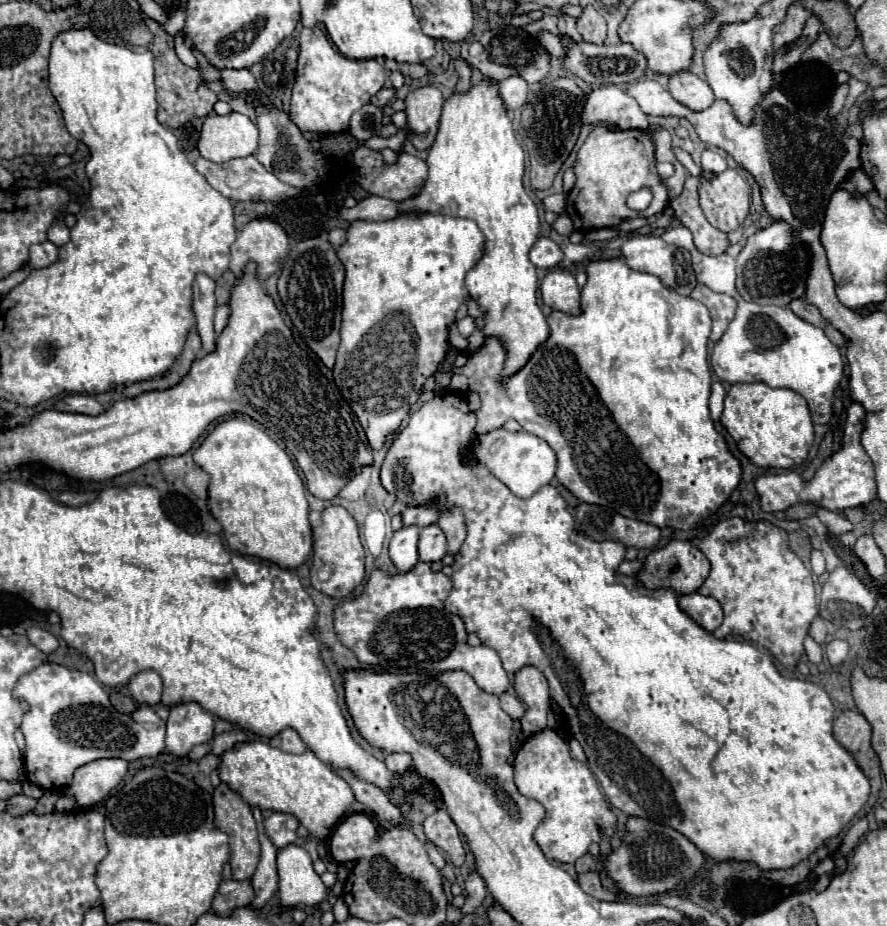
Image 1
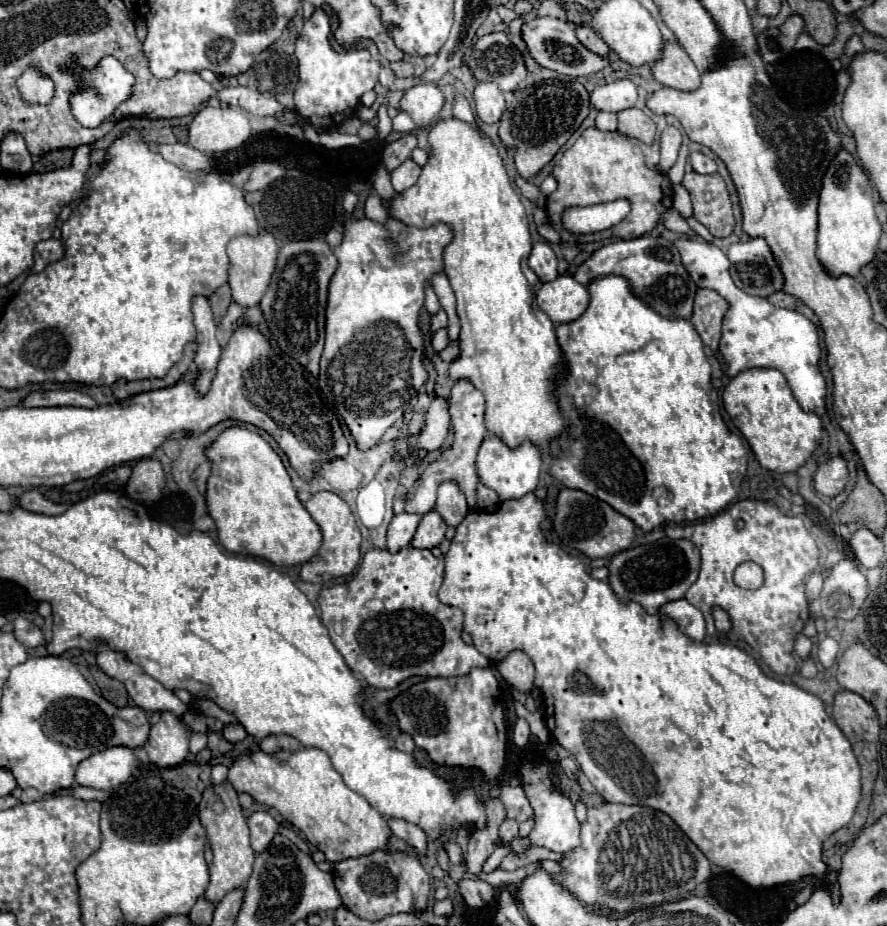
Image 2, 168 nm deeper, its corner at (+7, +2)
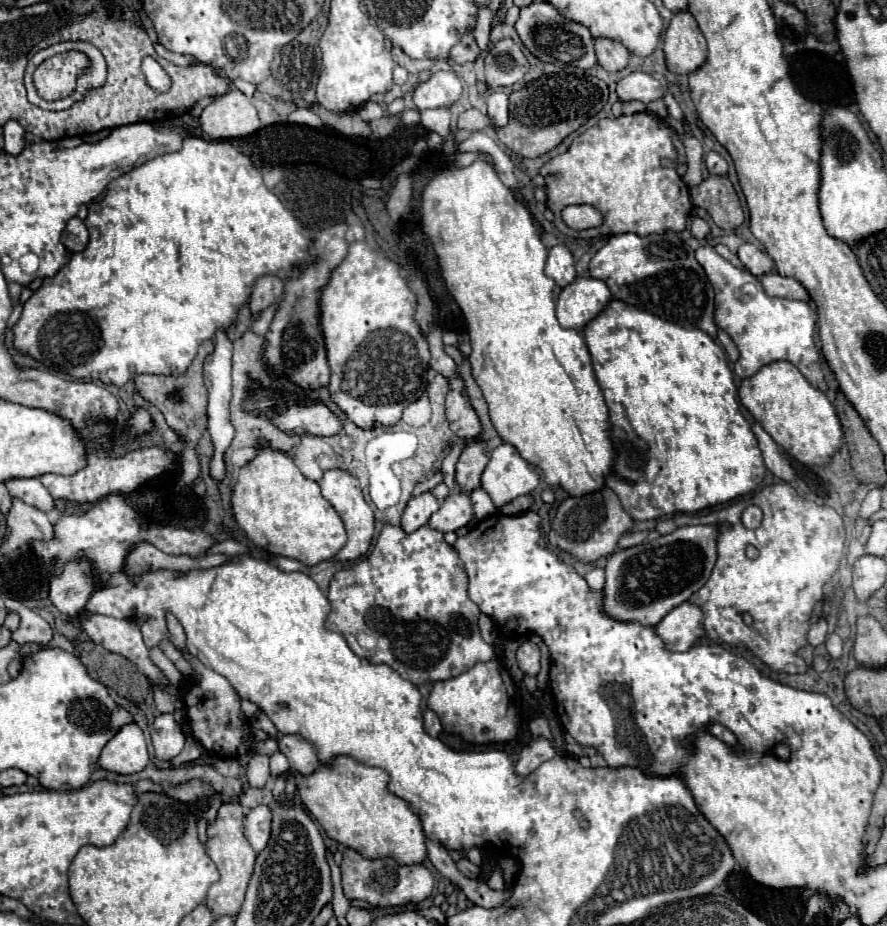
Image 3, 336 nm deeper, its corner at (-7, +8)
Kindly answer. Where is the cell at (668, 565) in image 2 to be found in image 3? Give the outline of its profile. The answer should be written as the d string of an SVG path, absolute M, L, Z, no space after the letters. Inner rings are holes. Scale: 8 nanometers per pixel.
M712 524L682 526L652 542L618 550L608 558L602 612L618 622L640 622L656 626L672 608L698 592L716 564L716 540L720 528Z

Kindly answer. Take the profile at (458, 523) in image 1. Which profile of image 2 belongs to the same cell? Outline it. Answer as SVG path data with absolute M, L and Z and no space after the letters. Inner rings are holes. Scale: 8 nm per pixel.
M444 482L438 488L438 500L436 500L436 508L434 508L448 526L458 526L466 512L468 512L468 504L464 494L458 490L458 486L454 482Z

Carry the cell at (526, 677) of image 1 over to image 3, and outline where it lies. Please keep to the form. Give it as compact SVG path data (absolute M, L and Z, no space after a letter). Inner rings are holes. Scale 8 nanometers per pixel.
M526 640L520 644L516 652L516 660L524 674L536 676L540 672L540 648L532 640Z

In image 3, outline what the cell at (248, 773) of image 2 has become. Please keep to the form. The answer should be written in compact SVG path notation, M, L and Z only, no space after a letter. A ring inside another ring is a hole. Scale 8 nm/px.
M340 756L332 766L320 764L310 776L296 774L302 804L326 830L328 838L360 852L364 858L394 858L398 864L422 864L428 858L420 816L388 790L388 772Z

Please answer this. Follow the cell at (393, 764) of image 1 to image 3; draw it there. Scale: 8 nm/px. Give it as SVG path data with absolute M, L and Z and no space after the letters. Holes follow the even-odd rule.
M432 710L424 712L424 724L426 724L426 732L430 732L430 736L438 736L442 732L442 722L436 716L436 712L432 712Z

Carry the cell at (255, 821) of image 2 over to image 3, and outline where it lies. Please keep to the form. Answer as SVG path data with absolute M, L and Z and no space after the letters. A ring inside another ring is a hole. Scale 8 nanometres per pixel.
M256 806L246 814L244 836L256 852L262 852L262 848L266 848L270 838L270 808L268 806Z

